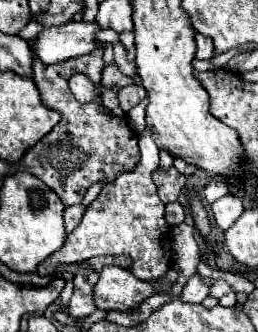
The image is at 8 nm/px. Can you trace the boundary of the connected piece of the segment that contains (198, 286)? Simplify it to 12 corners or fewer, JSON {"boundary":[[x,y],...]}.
{"boundary":[[199,275],[187,279],[181,297],[201,303],[209,295],[211,279]]}

